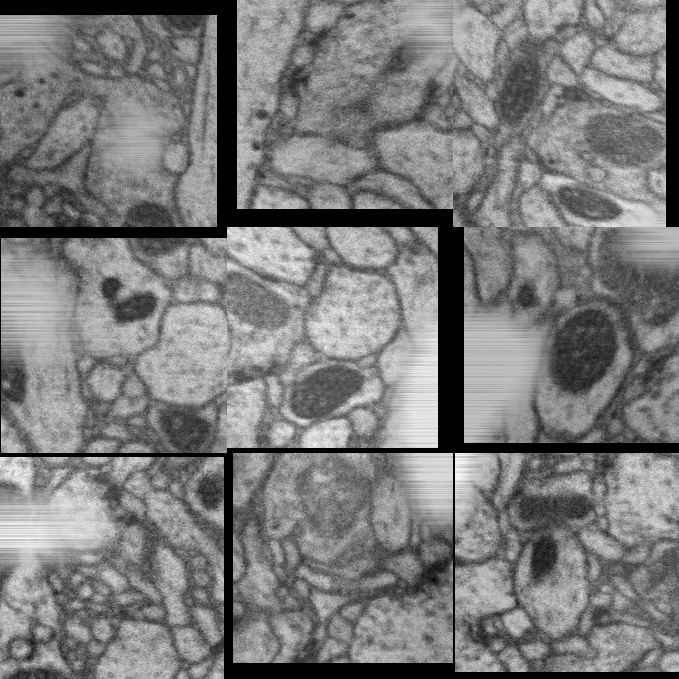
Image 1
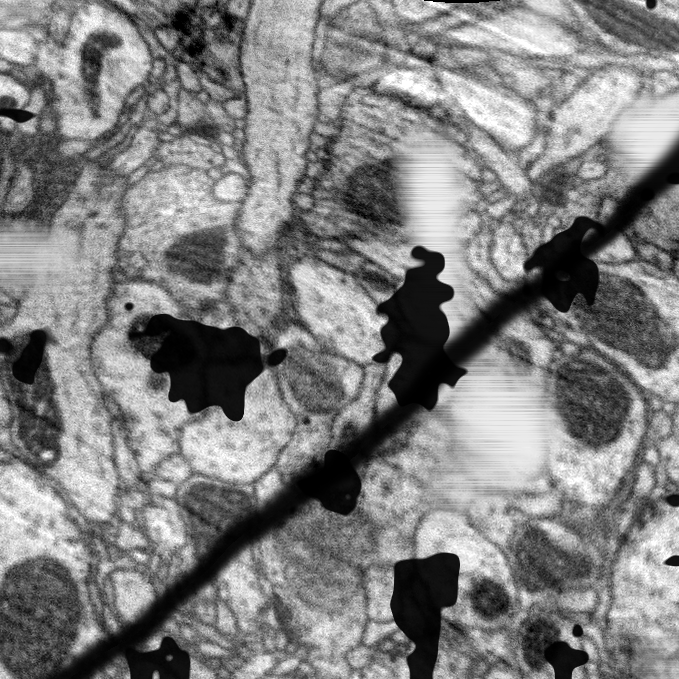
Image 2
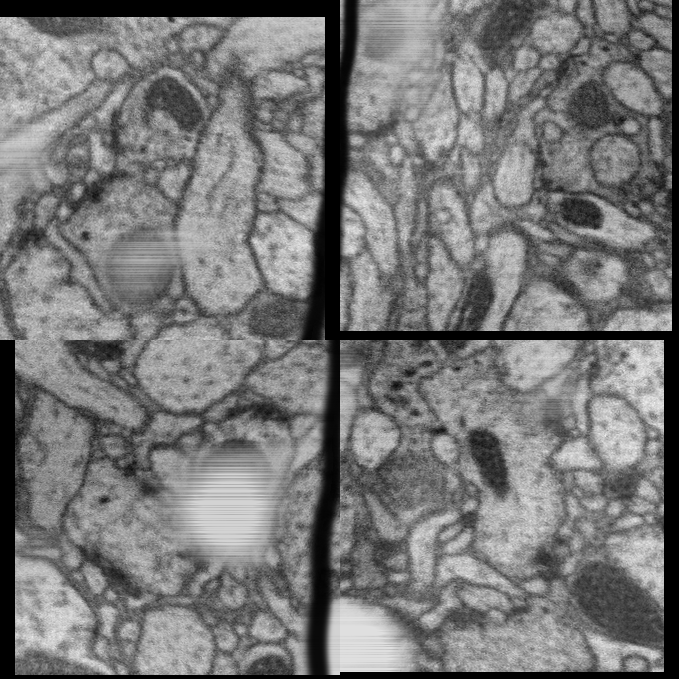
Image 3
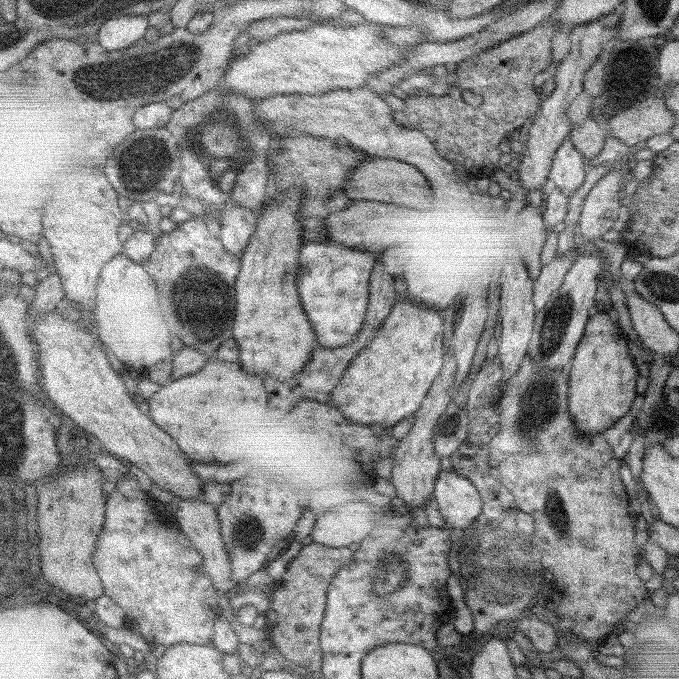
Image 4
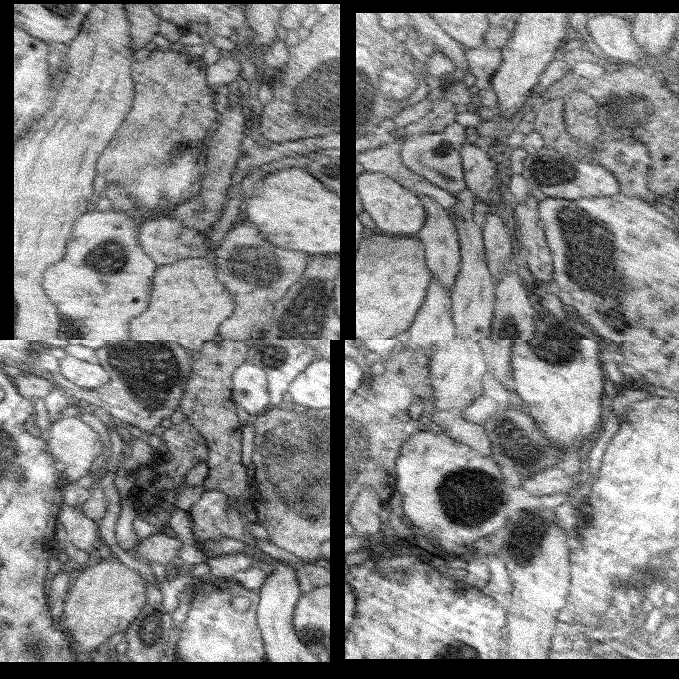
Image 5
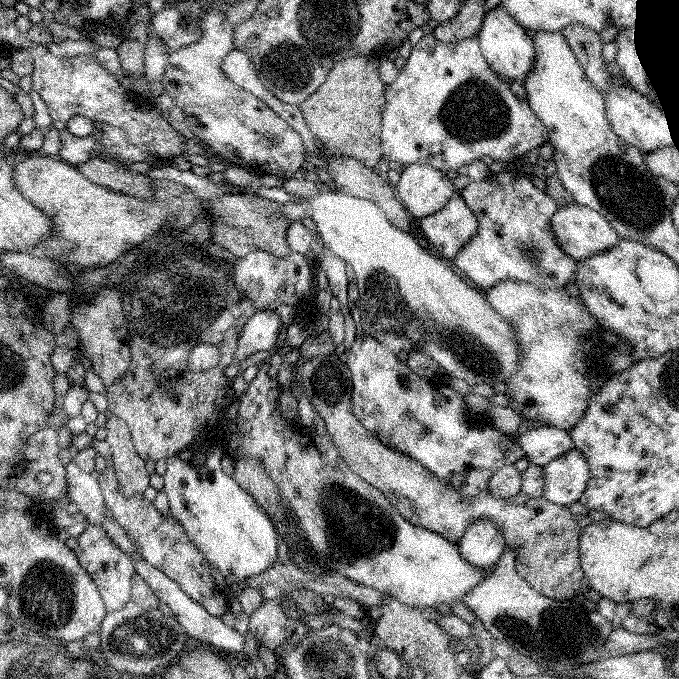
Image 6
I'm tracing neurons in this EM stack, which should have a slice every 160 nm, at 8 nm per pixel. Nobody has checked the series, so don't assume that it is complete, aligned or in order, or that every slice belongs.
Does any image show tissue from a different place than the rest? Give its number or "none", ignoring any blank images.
6

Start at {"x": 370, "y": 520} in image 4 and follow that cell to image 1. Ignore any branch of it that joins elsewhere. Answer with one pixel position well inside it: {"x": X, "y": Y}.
{"x": 321, "y": 439}

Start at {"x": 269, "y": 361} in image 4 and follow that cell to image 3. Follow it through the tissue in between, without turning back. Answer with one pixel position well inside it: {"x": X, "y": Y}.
{"x": 217, "y": 212}

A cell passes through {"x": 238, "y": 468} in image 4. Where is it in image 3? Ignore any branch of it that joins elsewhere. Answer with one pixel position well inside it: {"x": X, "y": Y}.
{"x": 165, "y": 429}

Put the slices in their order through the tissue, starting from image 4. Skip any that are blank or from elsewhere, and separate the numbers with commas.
4, 3, 1, 2, 5

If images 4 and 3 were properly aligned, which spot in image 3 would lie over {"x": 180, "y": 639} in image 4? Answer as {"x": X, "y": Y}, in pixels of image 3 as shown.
{"x": 168, "y": 595}

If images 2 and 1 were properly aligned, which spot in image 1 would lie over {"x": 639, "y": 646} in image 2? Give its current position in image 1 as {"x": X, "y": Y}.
{"x": 635, "y": 572}

